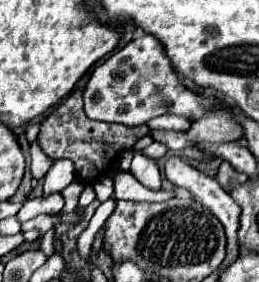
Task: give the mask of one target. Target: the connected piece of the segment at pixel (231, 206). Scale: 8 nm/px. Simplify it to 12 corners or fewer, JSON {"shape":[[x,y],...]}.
{"shape":[[170,157],[164,175],[188,189],[220,219],[228,257],[238,257],[240,207],[216,177],[194,169],[184,157]]}

